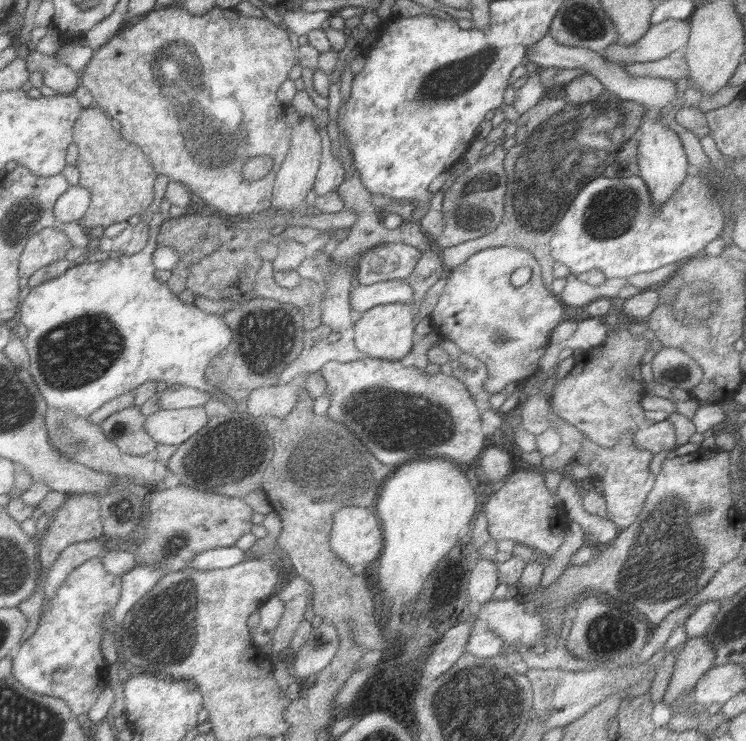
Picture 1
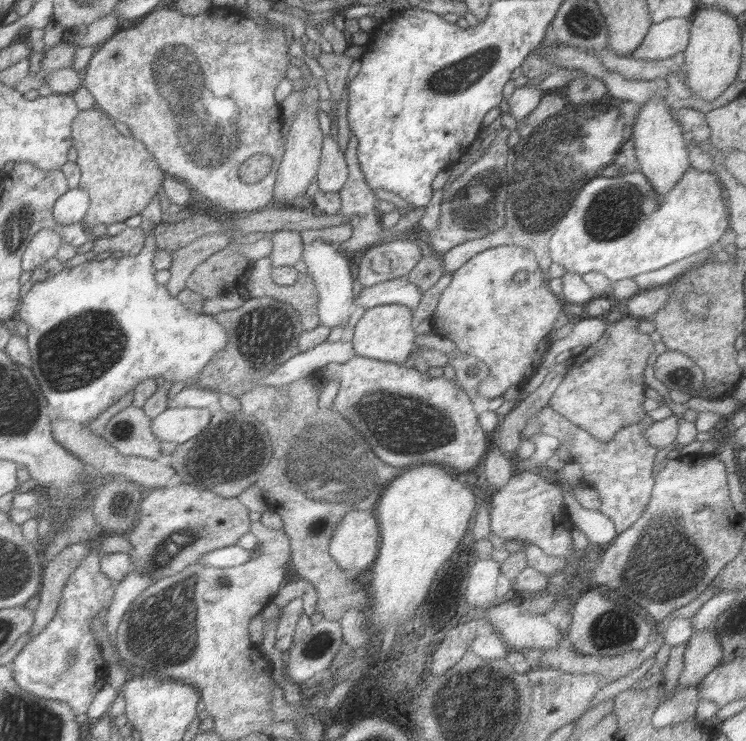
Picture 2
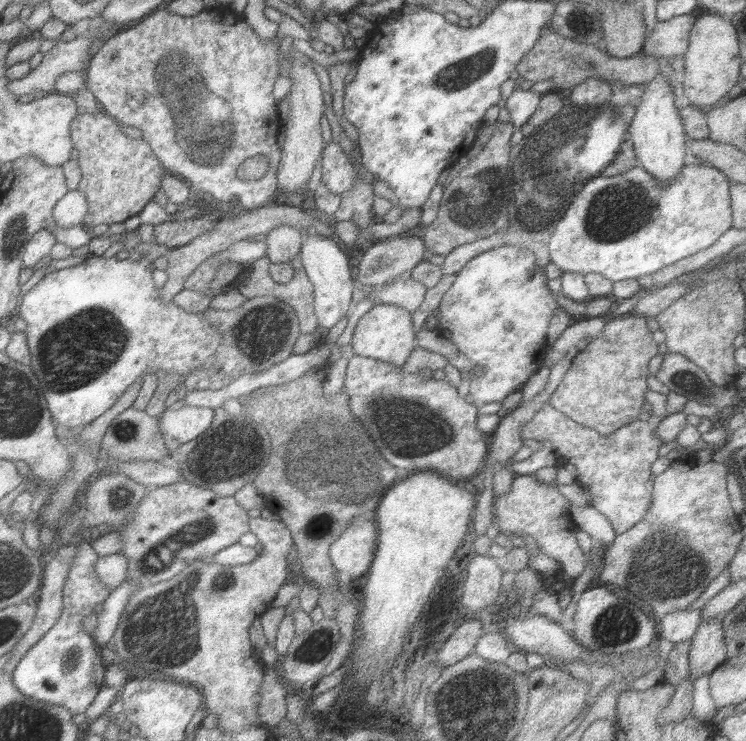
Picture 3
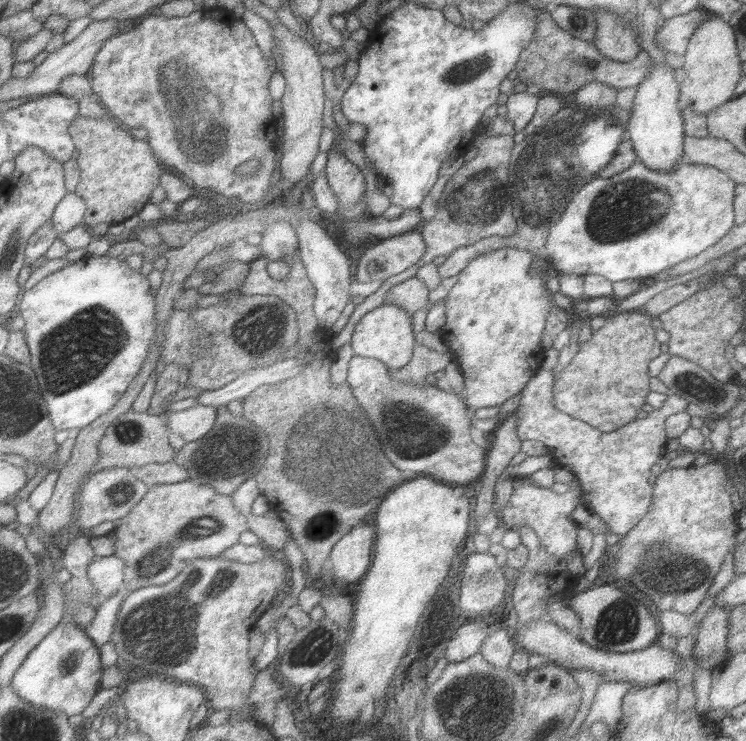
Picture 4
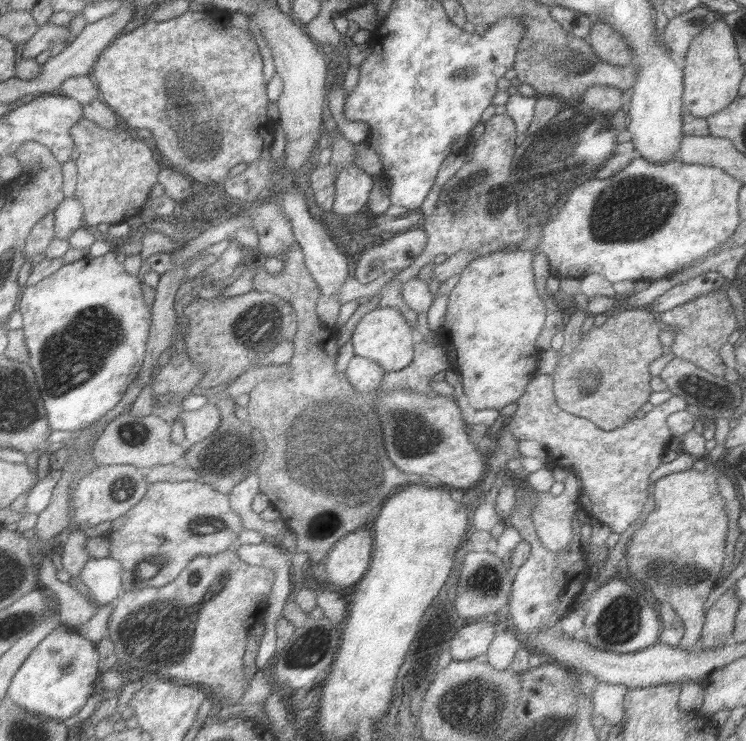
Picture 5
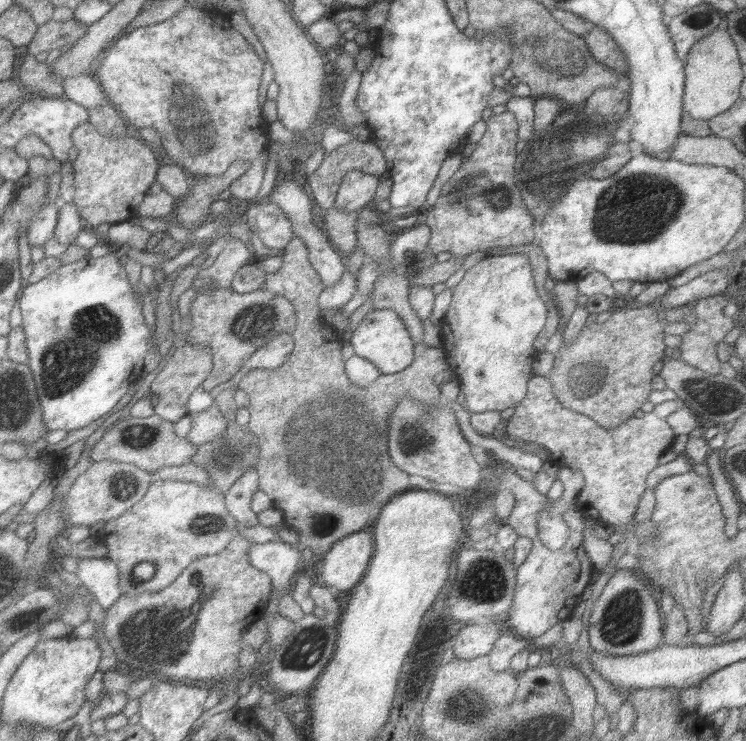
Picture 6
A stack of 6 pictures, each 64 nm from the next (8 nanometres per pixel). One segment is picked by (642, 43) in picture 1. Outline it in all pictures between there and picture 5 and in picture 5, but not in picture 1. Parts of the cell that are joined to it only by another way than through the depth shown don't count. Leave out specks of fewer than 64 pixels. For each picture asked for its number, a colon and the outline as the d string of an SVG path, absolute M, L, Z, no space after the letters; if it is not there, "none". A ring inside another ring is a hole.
2: M667 18L659 24L651 22L647 36L631 54L633 58L643 60L667 60L689 46L689 32L691 32L691 18Z
3: M697 12L685 14L685 16L675 16L665 22L657 22L657 26L647 36L641 52L649 54L653 58L685 56L685 52L689 48L689 34L691 34L695 20L697 20Z
4: M695 8L687 14L681 16L673 16L669 20L665 20L665 24L661 26L657 38L661 44L661 52L665 52L667 56L685 56L687 52L687 44L691 40L691 36L695 34L695 30L705 24L705 20L713 18L713 12L707 12L703 8Z
5: M697 6L685 14L679 14L675 18L671 18L663 30L663 44L669 52L673 52L673 56L677 60L683 62L683 58L687 56L689 44L695 36L699 36L705 28L709 28L711 24L715 24L719 18L725 18L725 14Z

